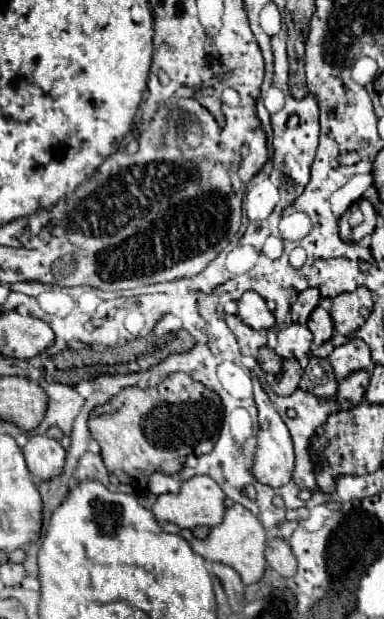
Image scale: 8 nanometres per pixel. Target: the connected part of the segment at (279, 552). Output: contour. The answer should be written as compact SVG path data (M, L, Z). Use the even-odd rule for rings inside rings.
M273 536L267 540L267 548L265 548L265 560L269 564L269 568L273 568L275 572L279 572L281 576L289 578L295 574L297 570L297 560L293 556L293 550L289 548L289 544L279 538Z

